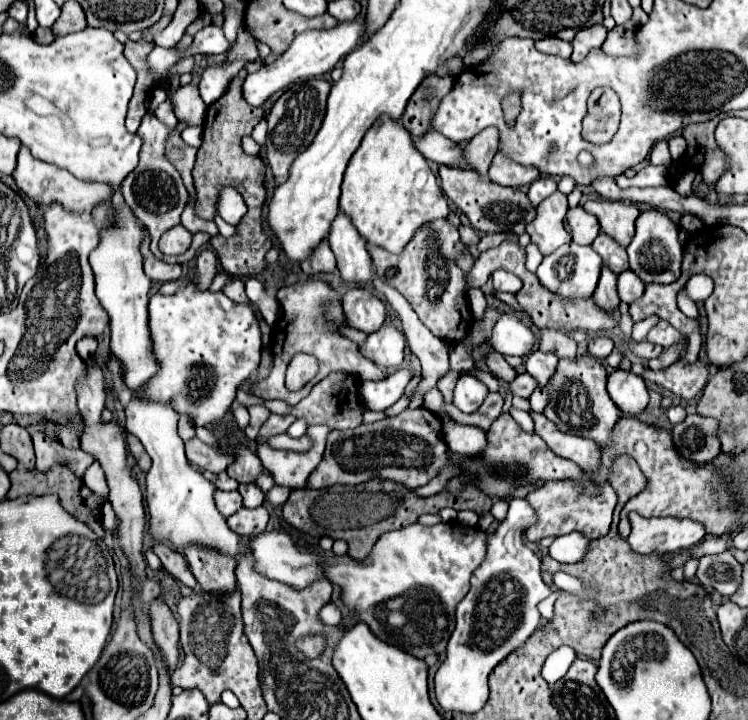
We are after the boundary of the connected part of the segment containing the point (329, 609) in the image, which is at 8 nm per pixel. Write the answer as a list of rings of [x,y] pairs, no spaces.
[[[330,602],[330,604],[326,604],[326,606],[320,610],[320,618],[322,618],[324,624],[340,624],[342,612],[340,612],[340,608],[338,608],[334,602]]]

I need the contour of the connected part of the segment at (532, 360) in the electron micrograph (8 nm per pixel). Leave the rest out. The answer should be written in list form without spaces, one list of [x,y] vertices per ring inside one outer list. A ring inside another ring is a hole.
[[[536,350],[526,360],[526,372],[538,382],[538,386],[546,386],[552,372],[556,370],[556,364],[558,364],[558,358],[554,354],[544,354]]]

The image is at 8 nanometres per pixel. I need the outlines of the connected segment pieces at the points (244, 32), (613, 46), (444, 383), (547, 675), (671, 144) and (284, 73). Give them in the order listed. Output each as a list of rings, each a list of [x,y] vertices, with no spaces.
[[[240,26],[234,46],[226,52],[226,62],[234,62],[234,60],[246,60],[246,62],[258,60],[256,38],[254,38],[252,32],[248,32],[248,28],[244,28],[244,26]]]
[[[628,20],[624,26],[616,26],[608,32],[608,38],[602,46],[602,50],[606,50],[612,56],[628,56],[636,52],[636,40],[634,40],[634,32],[636,32],[636,24],[632,20]]]
[[[448,372],[448,374],[438,382],[438,390],[442,392],[446,404],[452,402],[452,392],[454,392],[454,386],[456,386],[456,380],[458,380],[458,378],[460,378],[458,372]]]
[[[560,646],[556,652],[552,652],[548,658],[546,658],[546,664],[542,668],[542,676],[548,684],[554,684],[558,682],[570,668],[570,664],[578,658],[578,654],[568,648],[568,646]]]
[[[674,136],[668,140],[668,148],[670,148],[670,154],[672,154],[672,160],[680,160],[684,150],[686,150],[686,142],[682,136]]]
[[[356,18],[350,22],[340,22],[332,30],[312,30],[312,32],[300,34],[298,38],[294,38],[292,46],[282,56],[278,56],[272,64],[262,64],[258,72],[252,72],[244,78],[244,84],[242,84],[244,100],[252,106],[262,106],[274,92],[286,88],[288,84],[296,80],[316,78],[330,72],[342,56],[350,54],[360,44],[364,28],[366,28],[366,20]]]

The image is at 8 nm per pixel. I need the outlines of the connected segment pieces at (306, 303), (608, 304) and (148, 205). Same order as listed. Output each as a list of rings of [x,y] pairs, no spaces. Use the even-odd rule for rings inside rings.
[[[306,280],[302,284],[292,284],[288,288],[280,288],[276,298],[282,306],[282,316],[280,316],[280,320],[276,324],[276,332],[274,332],[274,342],[276,342],[274,348],[278,352],[272,352],[274,354],[274,364],[272,364],[272,372],[266,380],[260,380],[256,384],[252,384],[252,380],[246,382],[246,388],[252,390],[252,394],[256,394],[264,400],[280,398],[288,404],[298,404],[302,400],[302,396],[307,396],[312,387],[320,382],[324,376],[328,376],[332,370],[348,370],[350,374],[356,374],[360,380],[382,380],[384,378],[384,372],[374,362],[366,360],[358,352],[358,348],[352,340],[344,338],[338,332],[338,324],[346,324],[346,318],[344,318],[344,312],[342,312],[340,296],[326,282]],[[298,352],[306,352],[306,354],[316,356],[318,364],[320,364],[320,370],[302,390],[290,392],[284,386],[284,374],[286,374],[288,362]]]
[[[606,266],[602,268],[600,282],[598,282],[598,288],[596,288],[592,298],[596,300],[596,306],[604,312],[618,310],[620,298],[618,298],[618,292],[616,292],[616,274],[612,274]]]
[[[146,114],[142,118],[142,124],[140,128],[136,130],[136,134],[142,138],[142,150],[140,150],[140,164],[136,166],[134,172],[130,172],[122,184],[122,194],[124,194],[124,200],[126,204],[134,210],[136,218],[146,226],[146,230],[150,232],[150,250],[156,258],[160,260],[166,260],[166,262],[178,262],[178,264],[184,264],[184,262],[190,262],[196,252],[210,240],[210,236],[194,236],[194,242],[192,246],[182,254],[182,256],[164,256],[160,250],[158,250],[158,240],[160,236],[180,224],[180,214],[188,202],[188,192],[182,184],[182,178],[178,174],[178,170],[168,162],[166,154],[164,154],[164,144],[166,144],[166,138],[170,134],[170,128],[166,128],[162,122],[156,120],[156,116],[152,114]]]

